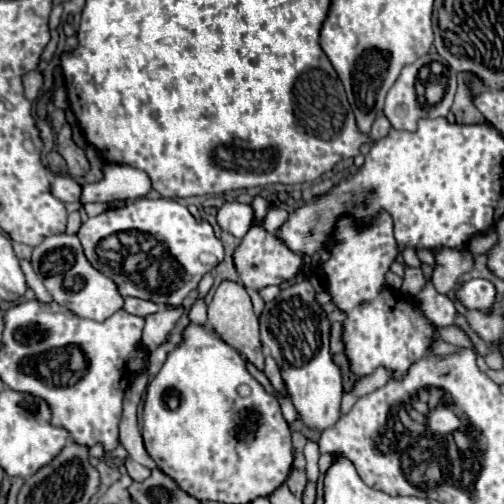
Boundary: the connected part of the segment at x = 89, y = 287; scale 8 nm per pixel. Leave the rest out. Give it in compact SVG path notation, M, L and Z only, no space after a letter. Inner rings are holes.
M62 232L62 234L48 236L42 244L38 244L32 250L30 264L36 276L44 282L46 290L52 294L54 302L68 308L80 318L104 322L124 306L124 298L120 296L116 284L88 262L84 248L76 234Z

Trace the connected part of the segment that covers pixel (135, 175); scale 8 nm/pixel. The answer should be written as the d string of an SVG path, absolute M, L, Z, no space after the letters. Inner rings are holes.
M106 164L102 180L82 186L80 204L142 198L150 190L152 184L146 172L126 164Z

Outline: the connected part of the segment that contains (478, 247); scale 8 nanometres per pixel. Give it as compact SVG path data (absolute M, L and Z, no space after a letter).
M496 230L488 232L488 236L476 236L476 240L472 240L472 244L468 244L468 250L472 254L484 254L494 244L496 244Z

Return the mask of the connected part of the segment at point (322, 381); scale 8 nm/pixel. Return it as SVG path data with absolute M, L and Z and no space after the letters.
M308 280L280 290L278 298L268 302L260 314L260 340L280 366L290 400L300 412L302 422L316 430L336 424L340 418L342 370L330 354L330 320Z

